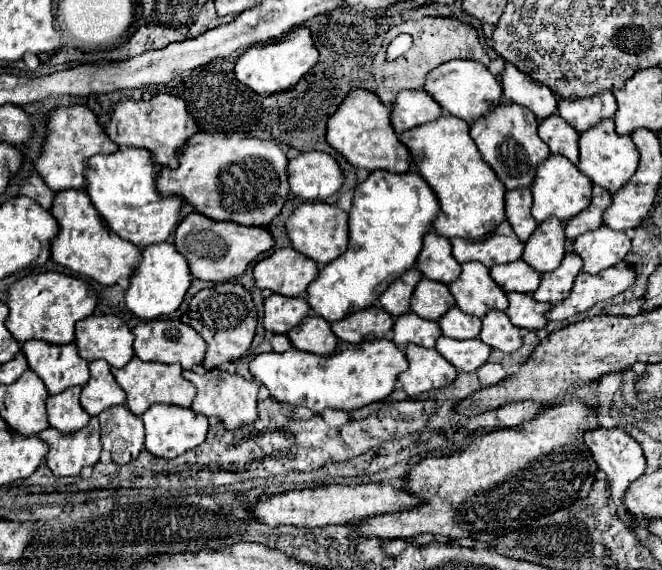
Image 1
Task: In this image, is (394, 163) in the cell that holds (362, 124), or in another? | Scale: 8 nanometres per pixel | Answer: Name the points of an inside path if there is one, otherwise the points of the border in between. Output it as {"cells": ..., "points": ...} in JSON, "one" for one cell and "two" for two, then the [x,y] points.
{"cells":"one","points":[[385,128]]}

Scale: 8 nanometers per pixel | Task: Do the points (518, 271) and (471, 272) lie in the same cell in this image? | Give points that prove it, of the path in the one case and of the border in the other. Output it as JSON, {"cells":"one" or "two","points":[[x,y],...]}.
{"cells":"two","points":[[489,268],[492,279],[494,279],[494,281],[497,283],[497,286],[500,286],[506,292]]}

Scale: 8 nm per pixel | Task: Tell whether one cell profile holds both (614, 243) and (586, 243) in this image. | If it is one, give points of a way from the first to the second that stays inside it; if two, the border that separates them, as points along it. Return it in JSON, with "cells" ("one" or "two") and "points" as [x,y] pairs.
{"cells":"one","points":[[589,250]]}

